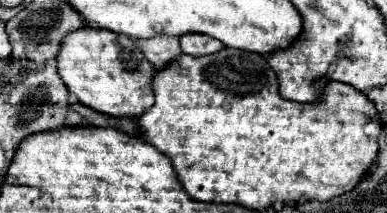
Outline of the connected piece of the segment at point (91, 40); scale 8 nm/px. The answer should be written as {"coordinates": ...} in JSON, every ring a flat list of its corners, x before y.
{"coordinates":[[86,27,68,33,58,55,58,73,68,91,78,97,78,103,104,115,136,119,154,103,152,79,156,75,156,67,144,57,138,45,134,47,132,43,130,49,124,47,122,37,112,31]]}

